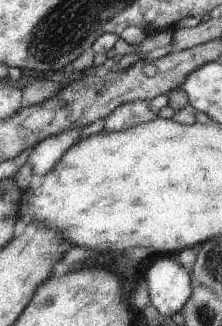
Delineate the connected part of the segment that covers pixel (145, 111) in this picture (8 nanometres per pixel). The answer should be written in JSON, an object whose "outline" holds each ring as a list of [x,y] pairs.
{"outline":[[[145,99],[134,100],[119,105],[109,116],[106,116],[105,131],[124,131],[141,123],[148,123],[158,116]]]}

